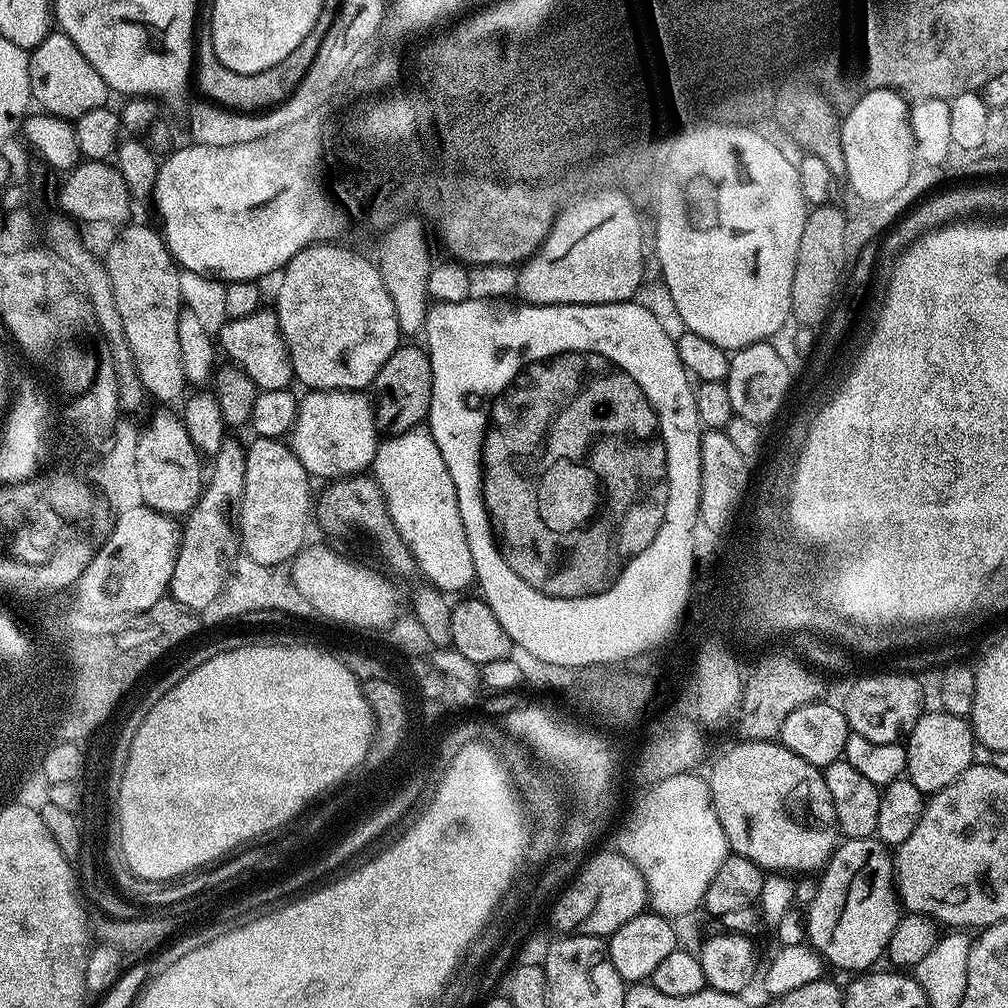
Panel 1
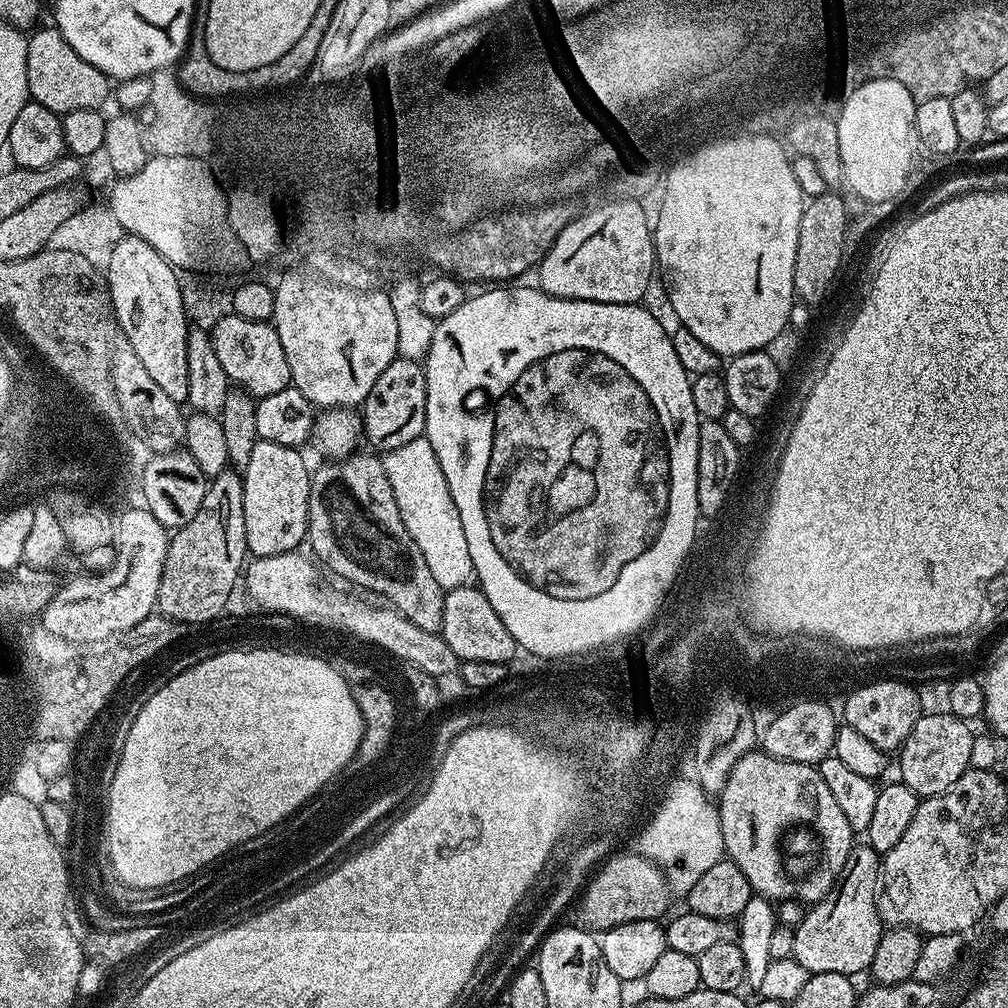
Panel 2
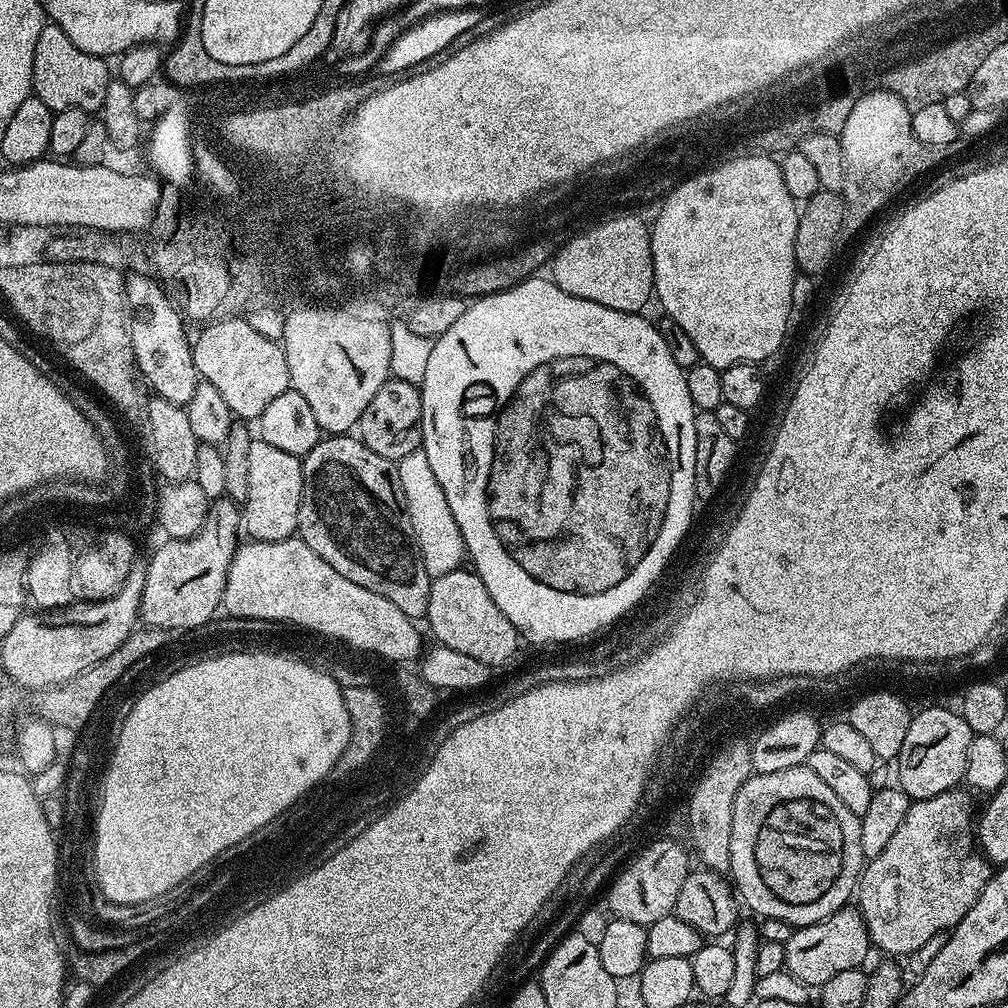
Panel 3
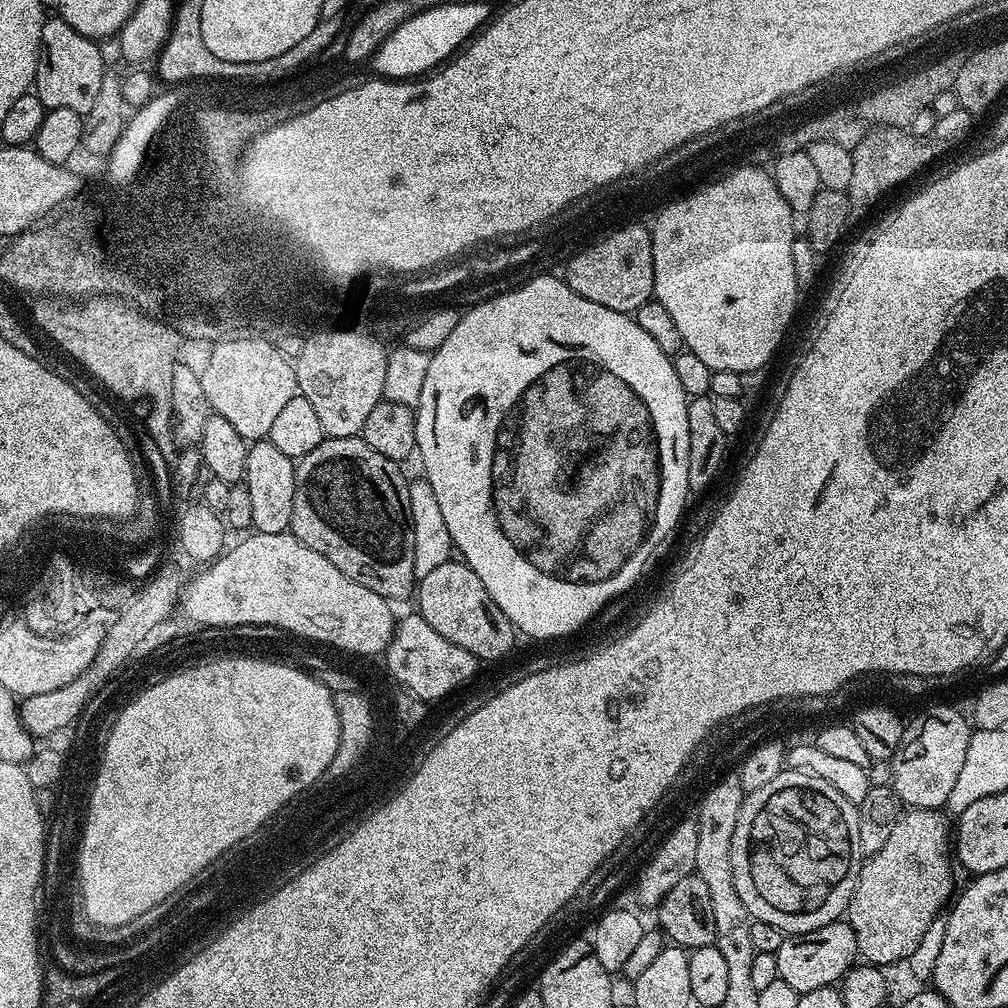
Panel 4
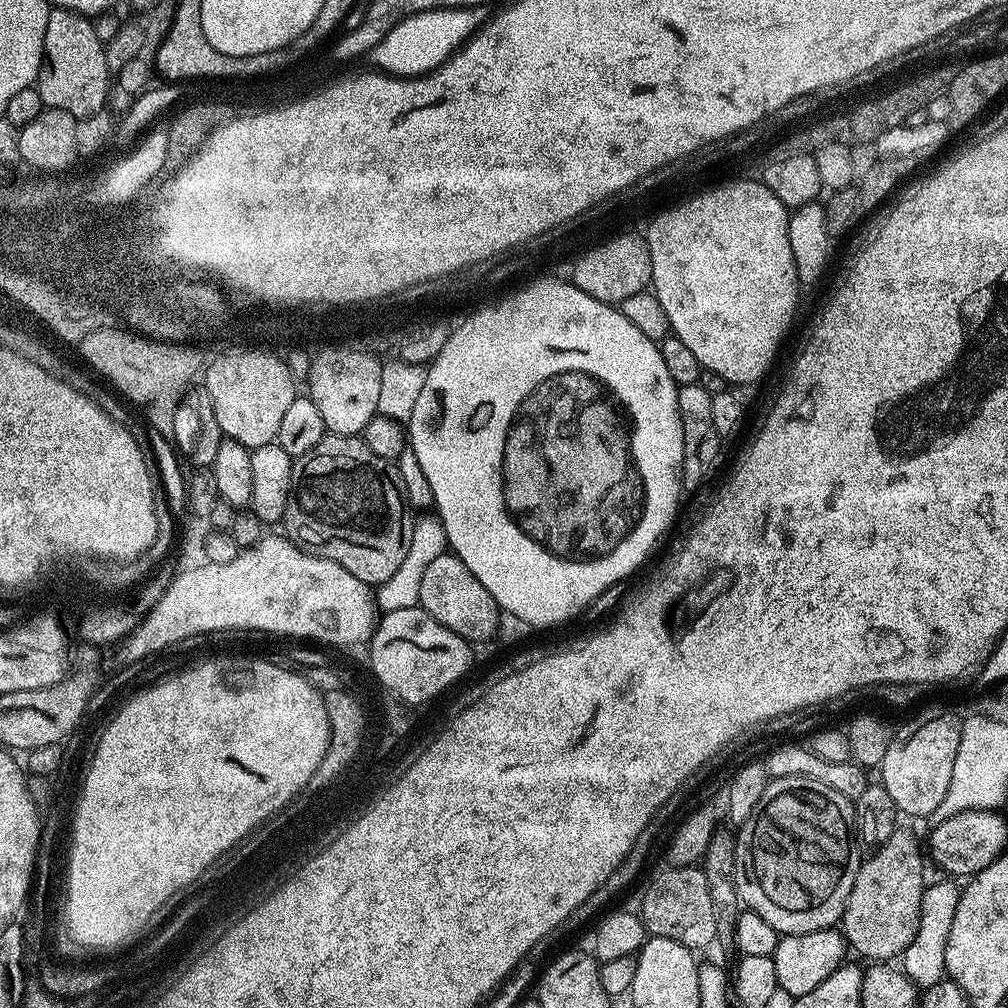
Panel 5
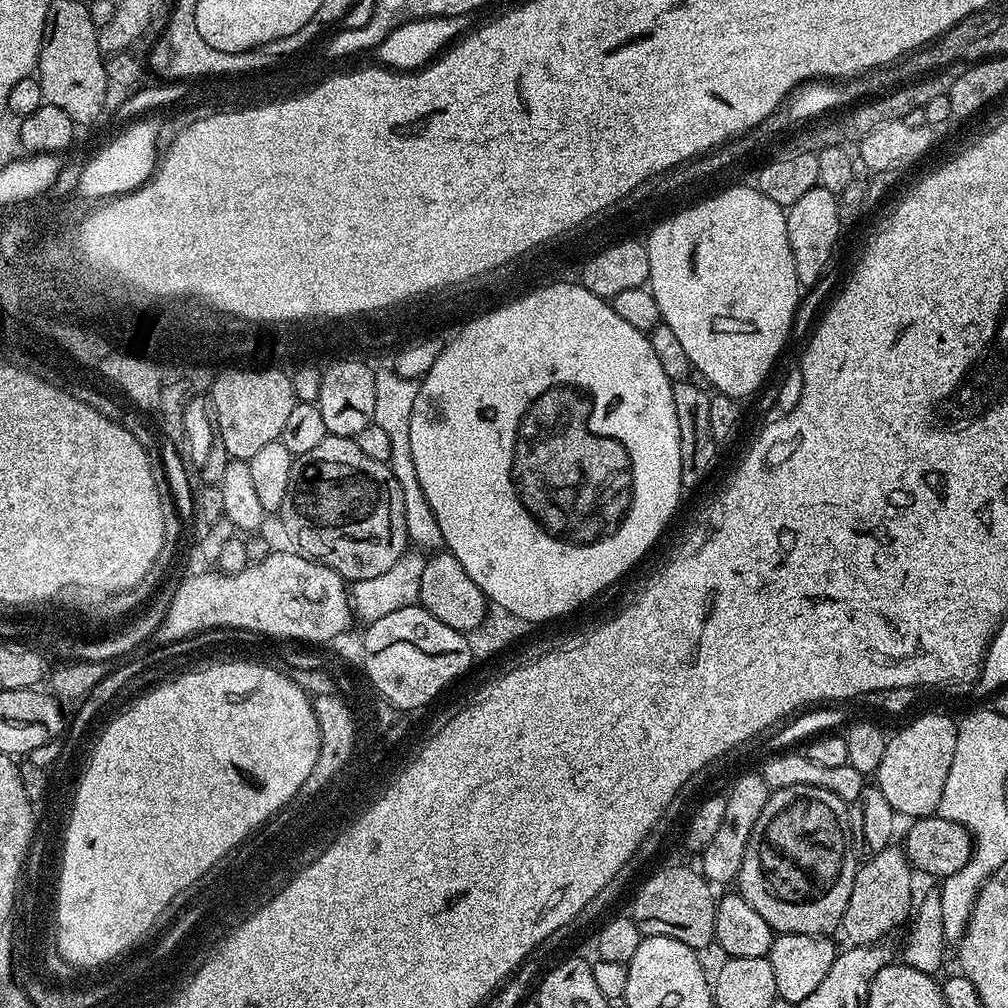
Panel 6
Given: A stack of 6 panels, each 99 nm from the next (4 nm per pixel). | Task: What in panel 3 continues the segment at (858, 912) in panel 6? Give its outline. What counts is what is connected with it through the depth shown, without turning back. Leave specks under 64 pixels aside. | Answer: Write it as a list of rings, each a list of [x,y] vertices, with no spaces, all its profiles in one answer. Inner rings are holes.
[[[957,786],[938,794],[934,798],[912,800],[906,810],[906,818],[902,818],[902,826],[898,826],[894,838],[890,838],[886,850],[873,860],[865,863],[860,873],[858,885],[858,911],[868,928],[868,938],[873,949],[881,948],[889,952],[889,957],[911,957],[936,932],[948,932],[974,906],[978,894],[988,884],[994,868],[978,851],[978,841],[974,835],[974,812],[972,816],[972,800]]]

